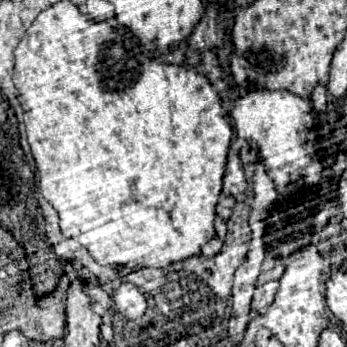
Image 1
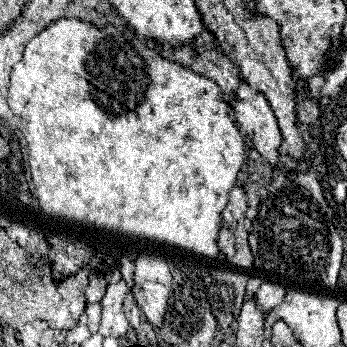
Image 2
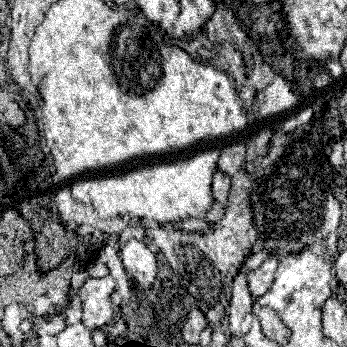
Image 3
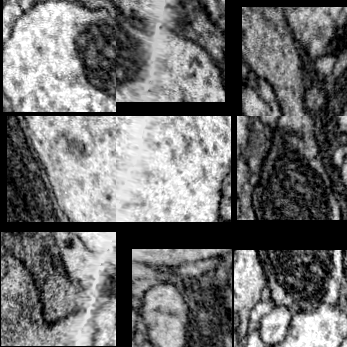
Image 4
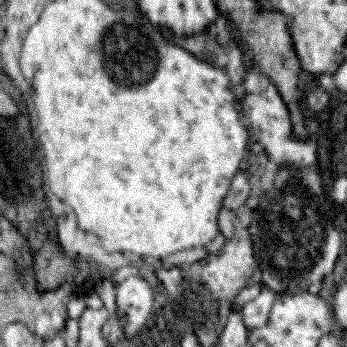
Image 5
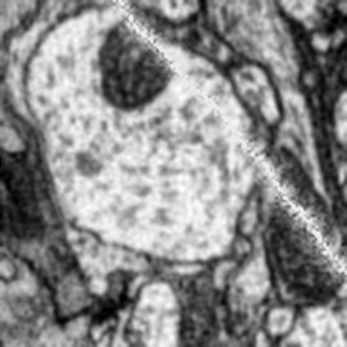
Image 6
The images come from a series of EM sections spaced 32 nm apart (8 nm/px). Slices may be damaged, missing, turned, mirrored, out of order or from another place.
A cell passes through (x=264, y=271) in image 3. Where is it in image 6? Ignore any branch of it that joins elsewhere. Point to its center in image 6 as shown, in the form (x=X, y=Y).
(x=280, y=317)

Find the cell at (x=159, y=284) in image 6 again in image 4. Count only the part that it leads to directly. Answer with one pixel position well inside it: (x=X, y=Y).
(x=163, y=321)

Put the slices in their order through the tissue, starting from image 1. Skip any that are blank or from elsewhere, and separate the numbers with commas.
1, 3, 5, 2, 4, 6

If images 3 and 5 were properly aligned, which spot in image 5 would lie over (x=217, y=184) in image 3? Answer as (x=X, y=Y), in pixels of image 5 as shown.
(x=223, y=215)

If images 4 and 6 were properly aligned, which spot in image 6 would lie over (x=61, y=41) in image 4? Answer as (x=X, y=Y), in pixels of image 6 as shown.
(x=88, y=54)

